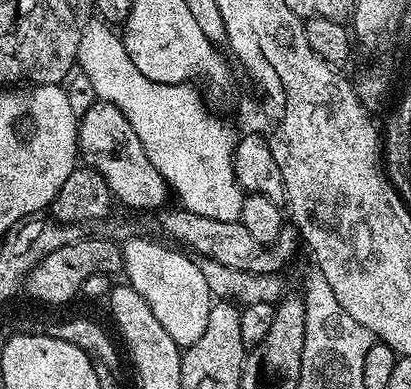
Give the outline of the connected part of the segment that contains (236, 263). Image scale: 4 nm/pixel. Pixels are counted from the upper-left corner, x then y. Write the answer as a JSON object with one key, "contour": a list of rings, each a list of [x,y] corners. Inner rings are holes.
{"contour":[[[182,209],[166,211],[162,212],[164,215],[159,219],[164,233],[168,235],[166,238],[172,244],[194,253],[199,259],[212,259],[214,263],[229,265],[233,269],[248,271],[254,275],[274,275],[282,272],[282,267],[295,255],[297,232],[294,226],[284,226],[283,232],[272,243],[264,245],[249,234],[249,229],[245,229],[243,223],[213,221],[213,217],[201,217],[197,213]]]}

